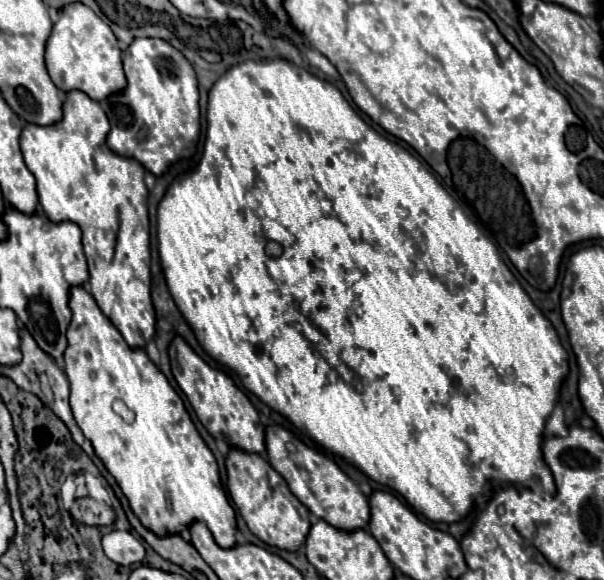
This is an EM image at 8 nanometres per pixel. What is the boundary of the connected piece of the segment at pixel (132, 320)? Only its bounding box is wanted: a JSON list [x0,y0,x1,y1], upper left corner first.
[20,90,154,348]

